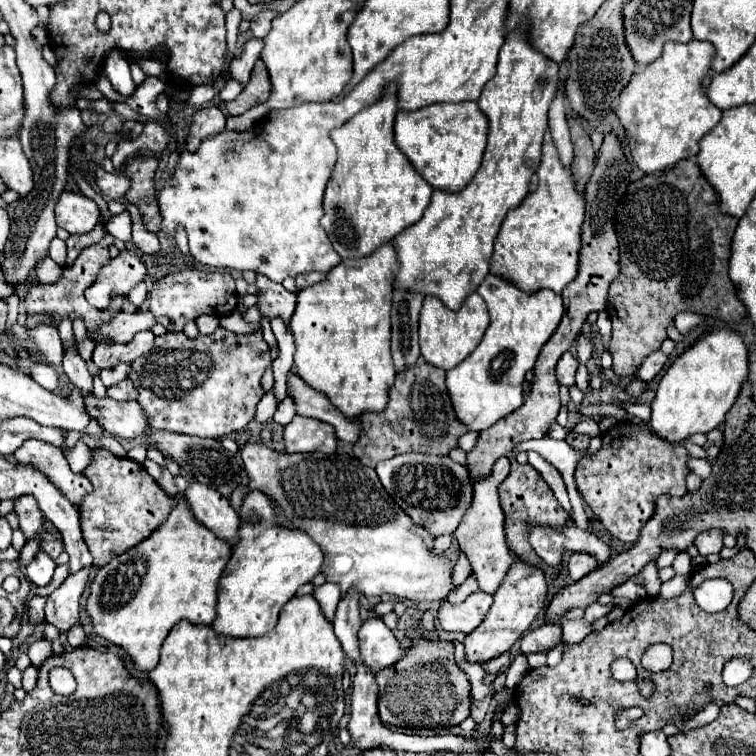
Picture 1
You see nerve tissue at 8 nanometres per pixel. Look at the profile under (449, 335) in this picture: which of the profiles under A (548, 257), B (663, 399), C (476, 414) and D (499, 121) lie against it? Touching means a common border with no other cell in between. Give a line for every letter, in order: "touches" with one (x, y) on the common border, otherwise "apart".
A: apart
B: apart
C: touches (483, 333)
D: touches (448, 306)

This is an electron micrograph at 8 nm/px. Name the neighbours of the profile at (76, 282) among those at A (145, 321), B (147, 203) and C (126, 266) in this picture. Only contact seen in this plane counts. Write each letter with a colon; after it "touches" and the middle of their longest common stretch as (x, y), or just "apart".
A: touches (108, 323)
B: apart
C: touches (110, 298)

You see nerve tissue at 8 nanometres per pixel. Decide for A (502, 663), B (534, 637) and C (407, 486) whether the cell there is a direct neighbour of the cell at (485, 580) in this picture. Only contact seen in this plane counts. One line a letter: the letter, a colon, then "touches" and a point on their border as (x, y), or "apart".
A: apart
B: apart
C: touches (467, 509)

